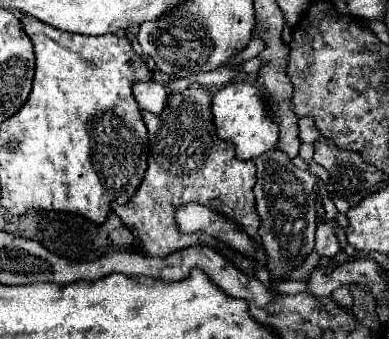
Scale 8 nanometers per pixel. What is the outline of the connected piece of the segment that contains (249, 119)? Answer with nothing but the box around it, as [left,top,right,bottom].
[211,83,277,161]

